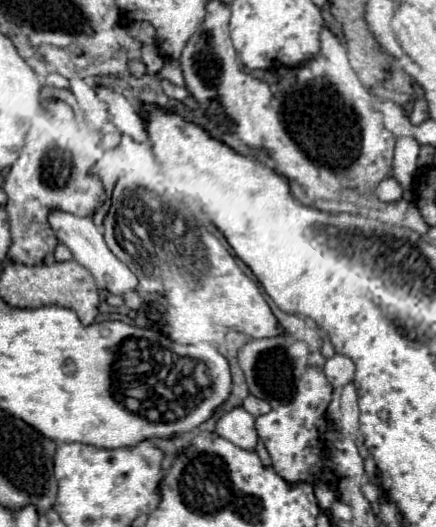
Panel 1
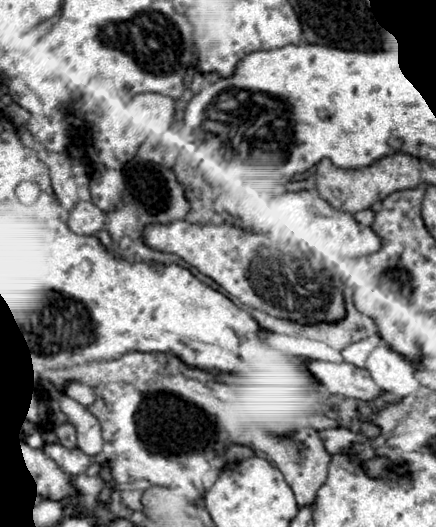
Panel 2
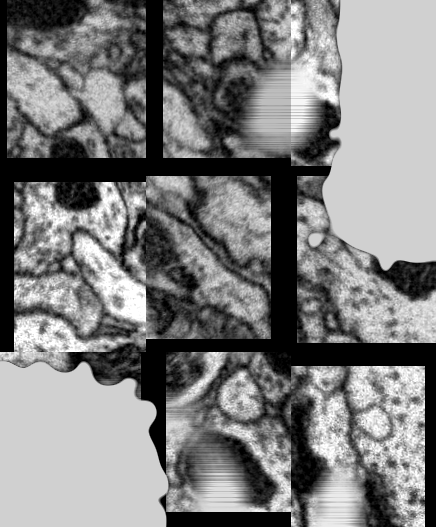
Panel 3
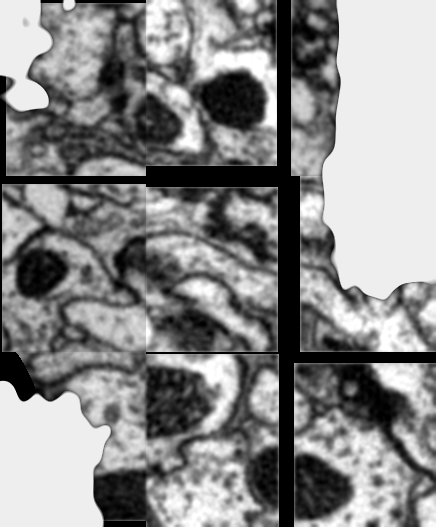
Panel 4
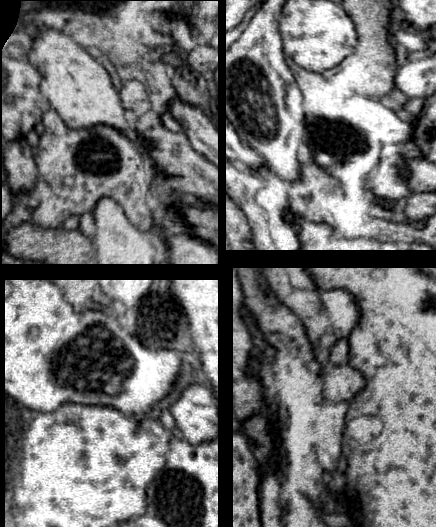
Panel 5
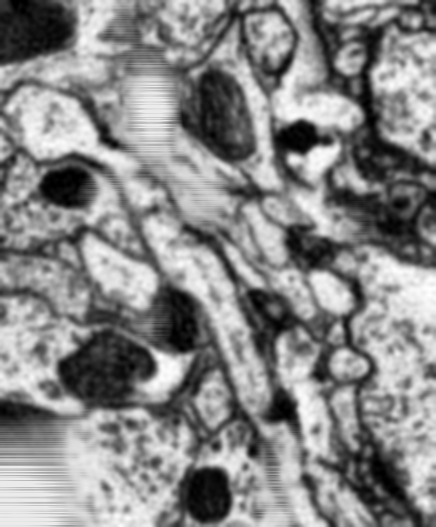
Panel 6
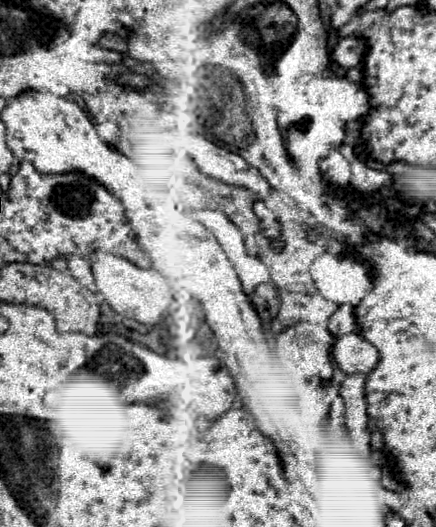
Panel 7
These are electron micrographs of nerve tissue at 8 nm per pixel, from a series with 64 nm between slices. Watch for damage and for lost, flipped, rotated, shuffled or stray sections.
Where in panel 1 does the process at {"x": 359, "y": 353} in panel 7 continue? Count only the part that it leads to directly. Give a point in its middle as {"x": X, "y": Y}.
{"x": 340, "y": 371}

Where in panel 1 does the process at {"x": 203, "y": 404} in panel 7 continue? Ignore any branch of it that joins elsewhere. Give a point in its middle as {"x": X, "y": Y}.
{"x": 238, "y": 427}

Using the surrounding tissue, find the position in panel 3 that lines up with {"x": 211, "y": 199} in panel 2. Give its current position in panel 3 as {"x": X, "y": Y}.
{"x": 190, "y": 332}

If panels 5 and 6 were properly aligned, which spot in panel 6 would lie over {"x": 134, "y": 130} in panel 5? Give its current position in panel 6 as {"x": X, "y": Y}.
{"x": 105, "y": 151}

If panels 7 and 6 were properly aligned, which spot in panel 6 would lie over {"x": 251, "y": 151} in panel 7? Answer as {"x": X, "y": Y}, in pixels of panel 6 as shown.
{"x": 249, "y": 161}

